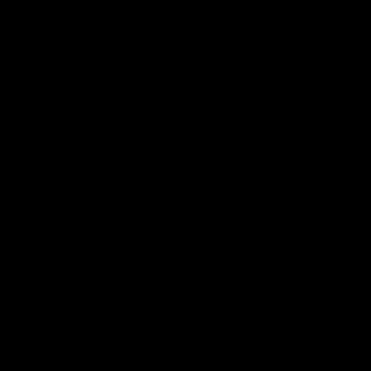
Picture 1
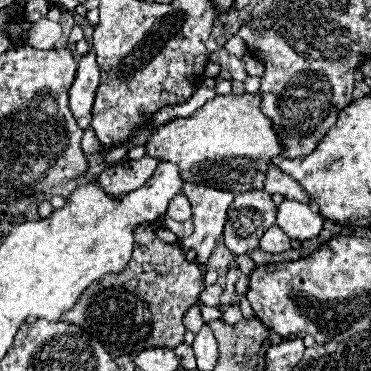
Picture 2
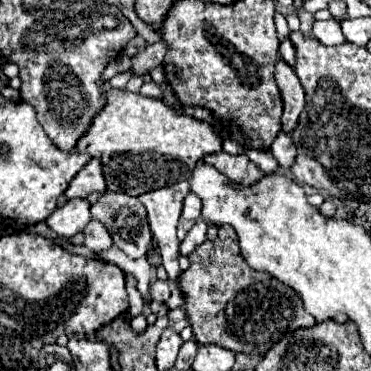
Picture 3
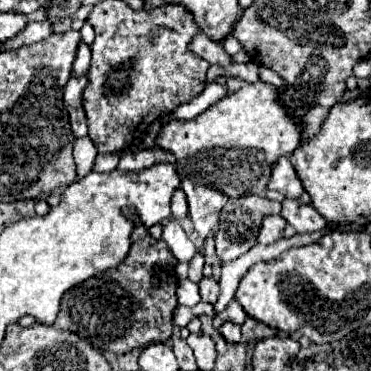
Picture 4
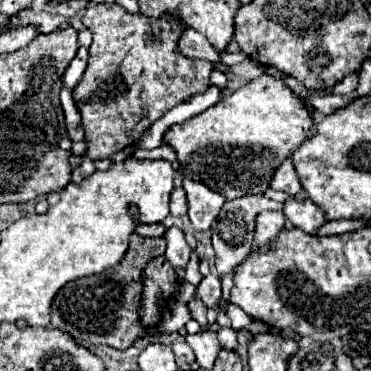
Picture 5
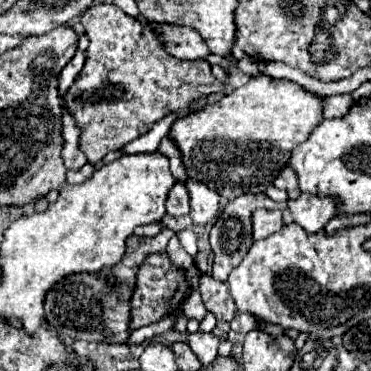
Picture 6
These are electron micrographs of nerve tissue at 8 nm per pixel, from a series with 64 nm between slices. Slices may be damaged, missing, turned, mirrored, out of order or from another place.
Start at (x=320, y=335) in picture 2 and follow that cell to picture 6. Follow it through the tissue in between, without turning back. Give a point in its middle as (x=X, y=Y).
(x=273, y=282)

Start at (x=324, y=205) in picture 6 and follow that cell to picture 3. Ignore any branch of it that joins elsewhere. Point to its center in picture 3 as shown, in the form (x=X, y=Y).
(x=66, y=221)

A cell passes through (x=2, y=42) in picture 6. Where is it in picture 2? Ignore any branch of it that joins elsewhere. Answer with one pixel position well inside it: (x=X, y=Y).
(x=44, y=35)

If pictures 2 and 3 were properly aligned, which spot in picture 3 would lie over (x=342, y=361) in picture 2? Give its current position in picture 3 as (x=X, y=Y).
(x=28, y=361)

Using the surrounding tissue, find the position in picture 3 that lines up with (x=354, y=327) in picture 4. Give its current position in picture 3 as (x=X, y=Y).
(x=16, y=327)

